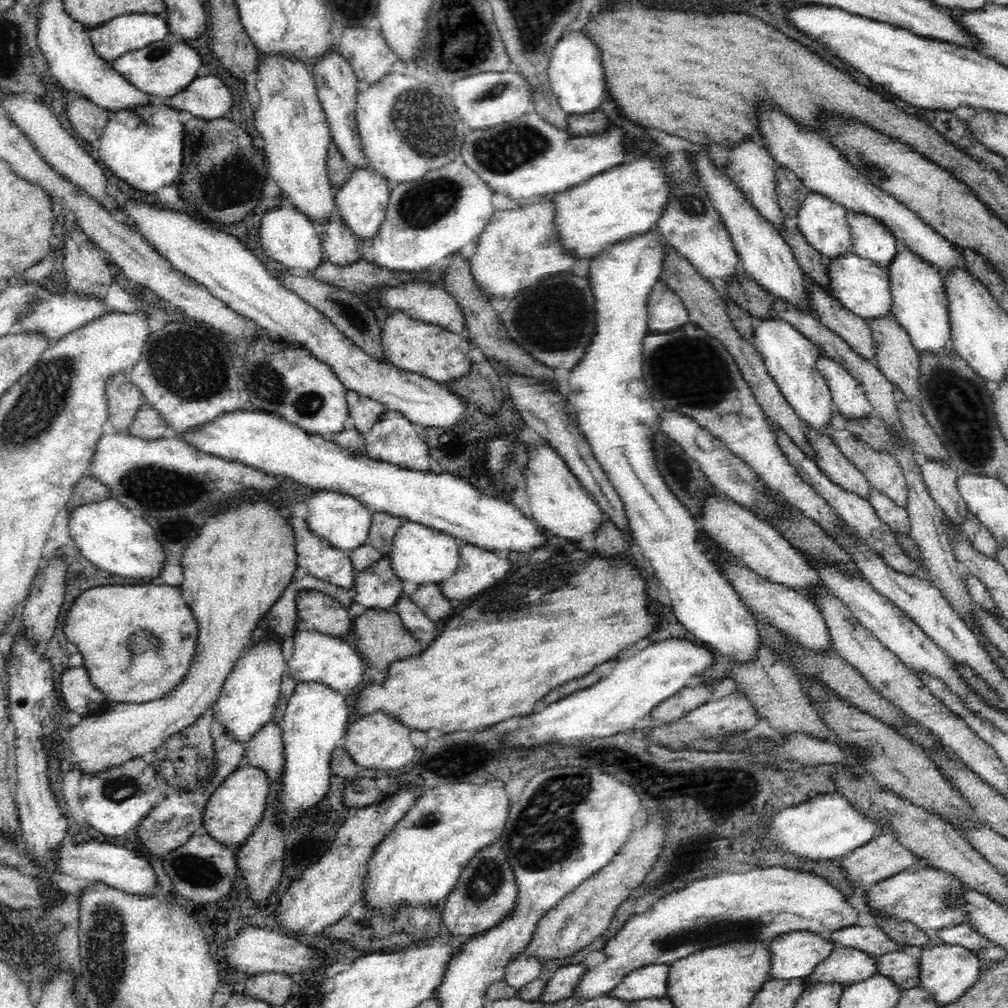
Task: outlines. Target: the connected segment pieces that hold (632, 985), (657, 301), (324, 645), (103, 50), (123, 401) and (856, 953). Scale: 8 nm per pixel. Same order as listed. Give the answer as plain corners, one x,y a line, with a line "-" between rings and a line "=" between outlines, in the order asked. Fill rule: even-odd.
646,964
629,972
620,984
613,988
610,996
624,1000
640,1000
640,998
662,998
669,991
670,964
=
663,281
654,284
647,301
648,328
651,333
670,333
690,322
689,311
=
312,628
298,631
293,636
293,655
287,662
291,675
282,678
282,690
276,703
276,712
272,721
276,724
282,722
289,698
294,694
296,685
300,683
322,683
340,695
349,695
358,684
362,682
362,664
364,658
350,644
343,642
339,637
318,632
=
126,13
89,29
95,53
111,63
119,56
162,40
170,32
165,18
150,13
=
118,370
106,378
108,428
113,432
128,432
134,414
144,404
142,391
129,379
128,372
=
836,948
813,971
805,977
805,988
812,982
839,980
850,985
858,980
866,980
877,973
876,956
857,948

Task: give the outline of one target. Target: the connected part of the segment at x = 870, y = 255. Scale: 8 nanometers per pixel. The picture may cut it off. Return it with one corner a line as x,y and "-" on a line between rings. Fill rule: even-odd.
850,210
847,214
850,225
851,247
846,252
874,261
880,267
888,267
900,242
881,220
864,212

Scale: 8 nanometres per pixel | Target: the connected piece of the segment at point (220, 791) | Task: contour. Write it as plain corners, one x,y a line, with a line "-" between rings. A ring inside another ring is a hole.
248,763
241,764
220,784
206,803
204,812
205,832
228,846
243,844
263,820
267,810
270,779
264,769

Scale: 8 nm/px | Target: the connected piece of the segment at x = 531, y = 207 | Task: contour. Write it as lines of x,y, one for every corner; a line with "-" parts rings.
552,201
522,205
517,209
495,211
480,232
471,270
480,291
490,299
514,299
526,288
541,282
550,274
572,272
576,258
566,253
554,231
554,205

